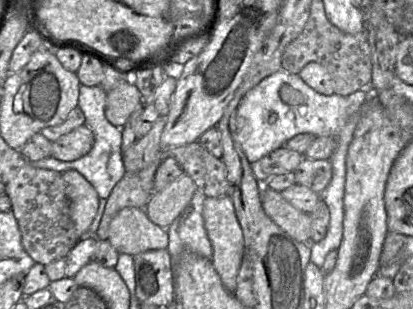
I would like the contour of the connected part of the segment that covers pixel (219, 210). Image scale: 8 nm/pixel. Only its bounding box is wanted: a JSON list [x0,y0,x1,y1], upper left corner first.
[202,195,243,293]

